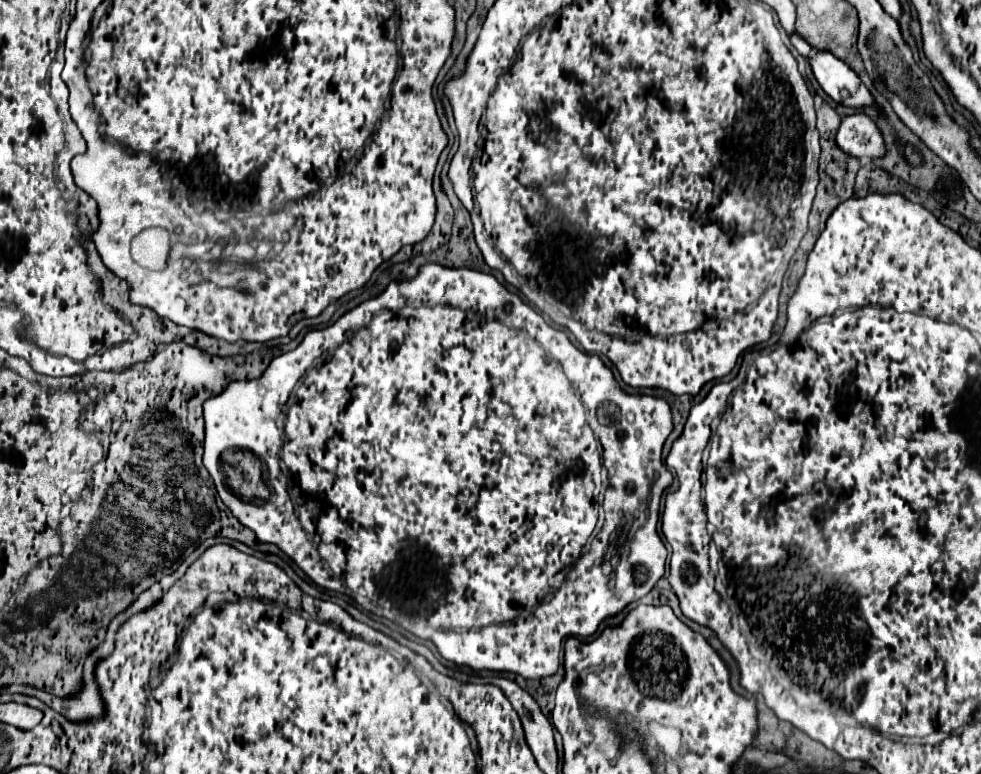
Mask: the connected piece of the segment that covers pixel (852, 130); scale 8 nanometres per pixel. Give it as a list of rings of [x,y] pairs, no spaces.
[[[866,114],[842,116],[834,140],[842,152],[854,158],[882,158],[886,154],[882,132]]]

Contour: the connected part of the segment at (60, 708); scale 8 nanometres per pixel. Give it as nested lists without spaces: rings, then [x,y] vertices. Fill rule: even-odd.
[[[106,638],[106,642],[94,650],[84,664],[84,688],[80,692],[78,698],[56,698],[52,694],[46,694],[42,690],[36,690],[32,686],[10,686],[6,692],[18,692],[18,694],[26,694],[26,696],[34,696],[38,700],[42,700],[44,704],[48,704],[54,712],[60,712],[66,720],[82,724],[88,722],[92,718],[98,718],[104,714],[104,700],[100,698],[100,688],[96,684],[96,676],[94,676],[94,666],[96,662],[100,662],[100,658],[108,658],[112,654],[112,638]]]

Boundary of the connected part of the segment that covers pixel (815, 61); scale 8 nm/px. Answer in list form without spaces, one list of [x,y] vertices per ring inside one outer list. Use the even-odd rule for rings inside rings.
[[[796,32],[790,34],[790,42],[806,58],[814,78],[830,98],[852,108],[862,108],[874,102],[868,88],[860,82],[856,72],[848,68],[840,58],[826,50],[814,48]]]

